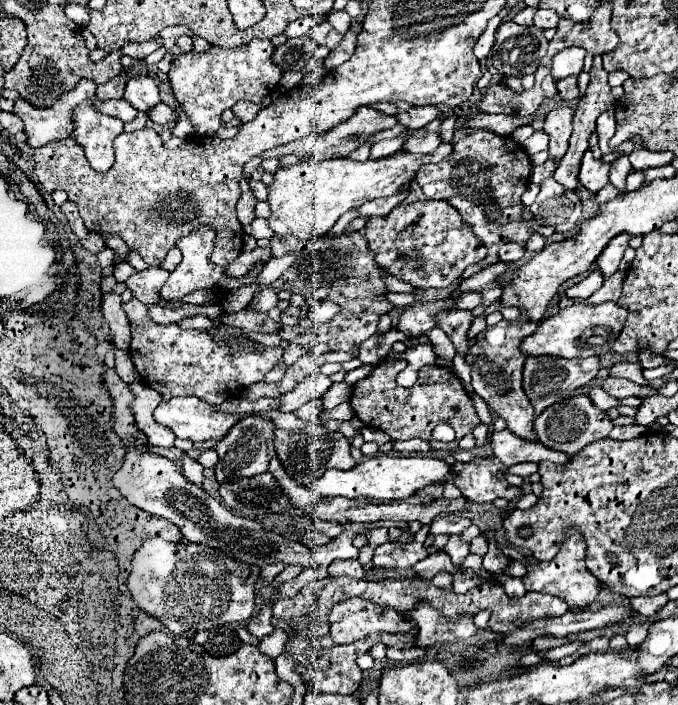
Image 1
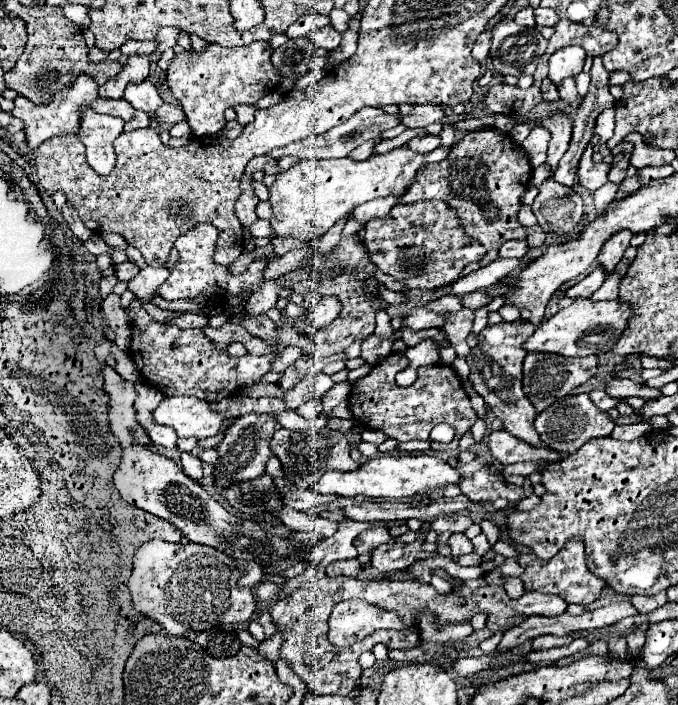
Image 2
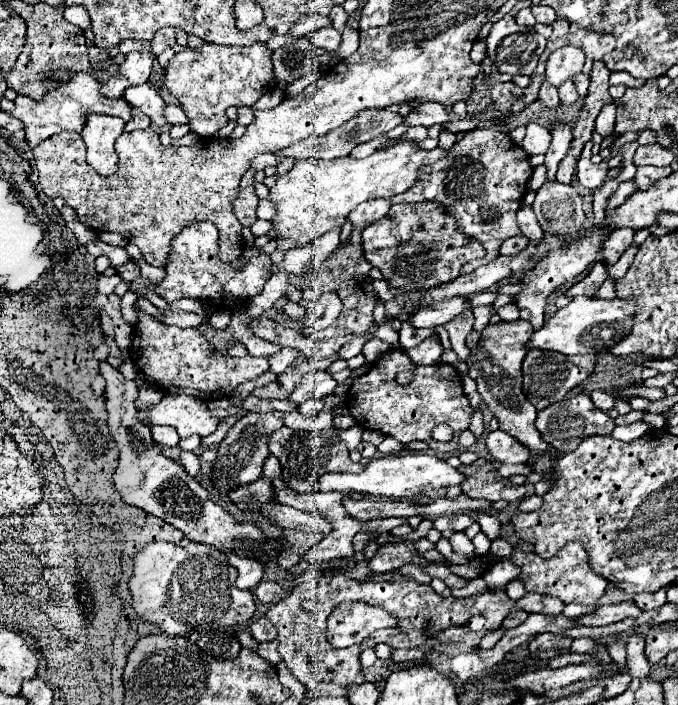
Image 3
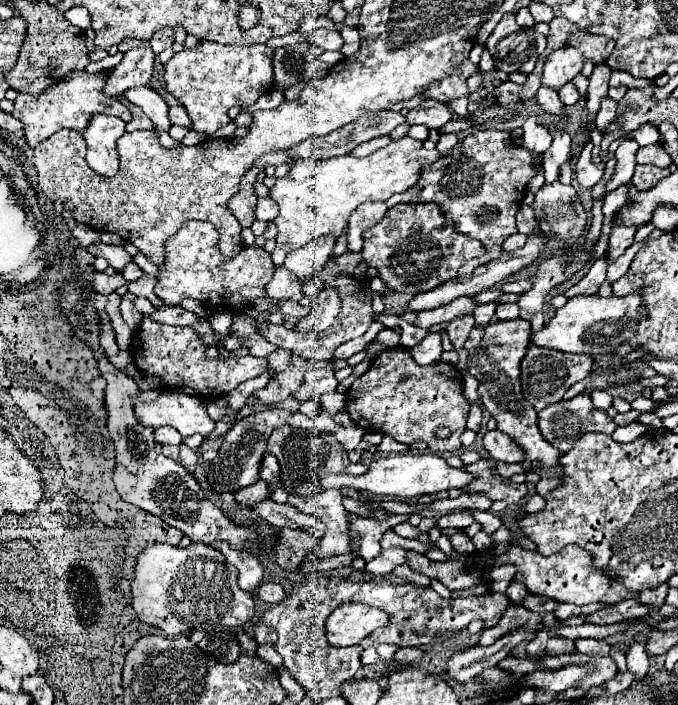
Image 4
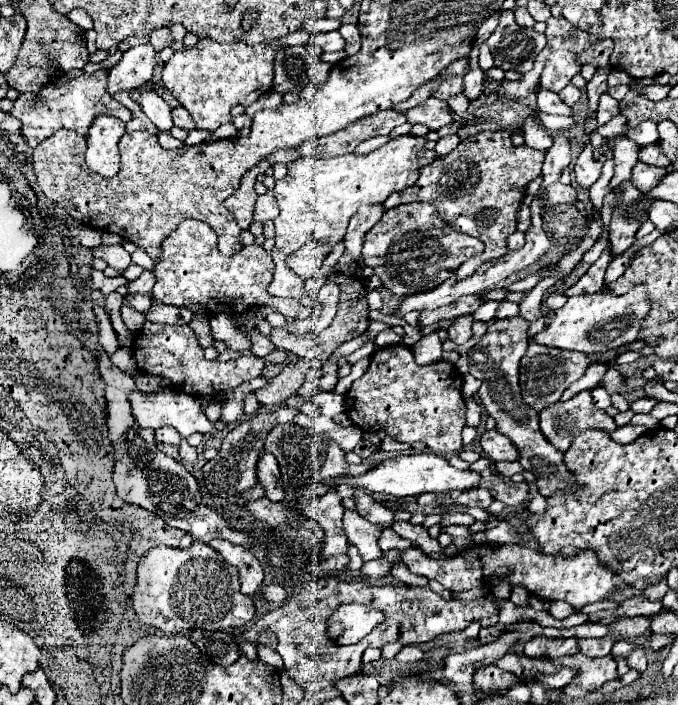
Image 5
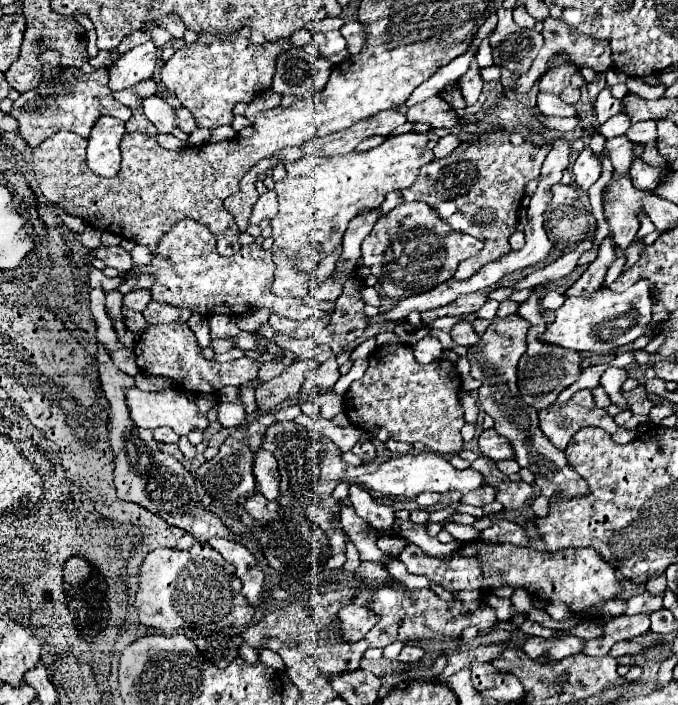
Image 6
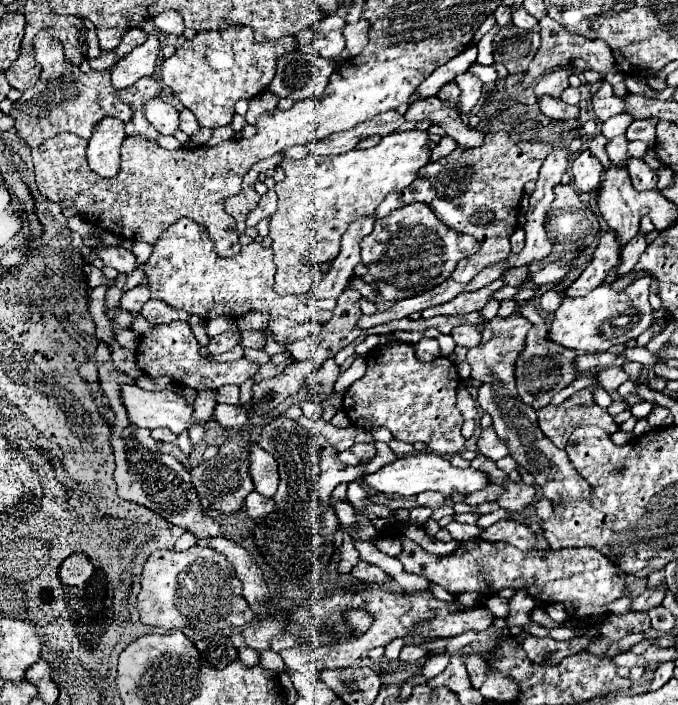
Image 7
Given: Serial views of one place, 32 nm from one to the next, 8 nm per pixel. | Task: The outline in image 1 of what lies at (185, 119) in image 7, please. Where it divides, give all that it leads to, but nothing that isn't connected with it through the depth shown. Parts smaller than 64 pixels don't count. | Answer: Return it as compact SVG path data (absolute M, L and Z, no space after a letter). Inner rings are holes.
M158 104L156 108L152 108L152 110L148 112L148 116L150 116L152 122L156 122L156 124L166 124L166 126L180 120L180 112L178 112L176 108L166 106L166 104Z

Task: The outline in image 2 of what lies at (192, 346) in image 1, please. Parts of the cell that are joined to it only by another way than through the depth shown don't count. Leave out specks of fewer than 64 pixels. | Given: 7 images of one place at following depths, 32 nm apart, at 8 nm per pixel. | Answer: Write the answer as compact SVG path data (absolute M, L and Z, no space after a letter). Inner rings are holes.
M138 300L130 304L130 312L134 314L130 356L138 366L140 374L148 382L156 384L166 396L188 394L206 402L218 402L218 400L230 398L232 392L242 384L256 382L272 366L274 354L268 354L268 356L246 354L246 356L234 358L234 356L228 356L226 352L220 352L204 336L202 330L180 330L178 326L156 322L138 304Z

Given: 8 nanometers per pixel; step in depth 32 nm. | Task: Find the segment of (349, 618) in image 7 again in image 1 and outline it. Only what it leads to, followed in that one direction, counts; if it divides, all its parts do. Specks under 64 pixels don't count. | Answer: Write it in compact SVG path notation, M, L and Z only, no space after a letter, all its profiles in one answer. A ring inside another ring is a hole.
M352 598L338 602L328 618L330 638L336 644L352 644L364 636L384 630L384 632L418 632L418 628L388 608L382 608L374 602Z

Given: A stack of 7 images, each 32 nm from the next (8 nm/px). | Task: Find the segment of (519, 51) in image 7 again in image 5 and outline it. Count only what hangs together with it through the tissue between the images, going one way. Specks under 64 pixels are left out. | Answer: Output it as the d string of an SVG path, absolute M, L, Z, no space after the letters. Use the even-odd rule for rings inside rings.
M500 10L500 24L486 42L492 50L494 66L524 74L532 68L532 62L544 48L546 38L534 28L520 28L510 10Z

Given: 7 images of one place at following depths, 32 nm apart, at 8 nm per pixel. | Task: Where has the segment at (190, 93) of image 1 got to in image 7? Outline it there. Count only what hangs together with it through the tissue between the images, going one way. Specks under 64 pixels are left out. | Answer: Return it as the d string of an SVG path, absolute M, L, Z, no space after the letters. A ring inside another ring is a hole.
M232 24L226 30L204 30L192 40L186 40L184 46L164 60L160 74L164 84L176 92L180 102L194 112L200 126L218 128L232 122L236 100L250 100L268 88L276 70L276 60L292 50L296 50L294 36L260 44L254 42L252 28Z

